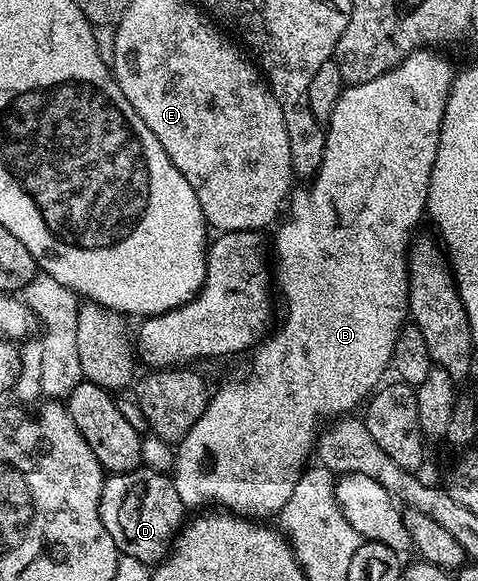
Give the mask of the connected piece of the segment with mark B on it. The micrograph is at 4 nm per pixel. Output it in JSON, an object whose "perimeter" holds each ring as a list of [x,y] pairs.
{"perimeter":[[[433,50],[413,52],[396,68],[379,74],[379,78],[371,78],[371,82],[348,85],[341,93],[339,102],[335,102],[335,114],[331,114],[325,128],[325,149],[321,165],[310,183],[313,185],[303,189],[302,192],[292,193],[287,204],[289,220],[282,219],[276,225],[277,237],[271,240],[271,252],[275,257],[275,284],[276,287],[278,284],[285,291],[285,321],[281,325],[278,323],[265,339],[252,349],[248,357],[249,365],[238,376],[223,381],[221,389],[218,392],[216,389],[210,395],[209,405],[203,410],[199,422],[195,422],[195,426],[187,430],[181,443],[176,445],[172,473],[173,485],[175,490],[179,490],[179,498],[183,498],[186,509],[201,510],[206,506],[216,506],[235,516],[252,518],[258,522],[269,518],[265,516],[276,517],[283,510],[283,506],[287,506],[287,498],[291,498],[291,490],[295,490],[295,482],[299,482],[302,472],[314,455],[319,435],[317,423],[324,416],[333,418],[338,414],[349,414],[354,411],[353,407],[356,404],[364,405],[382,383],[381,375],[385,371],[387,373],[390,371],[395,342],[409,316],[409,246],[414,239],[413,231],[416,230],[417,223],[420,222],[421,216],[423,220],[427,212],[429,179],[431,170],[435,166],[443,114],[455,77],[452,62],[445,56],[436,56],[435,53],[436,51]]]}

